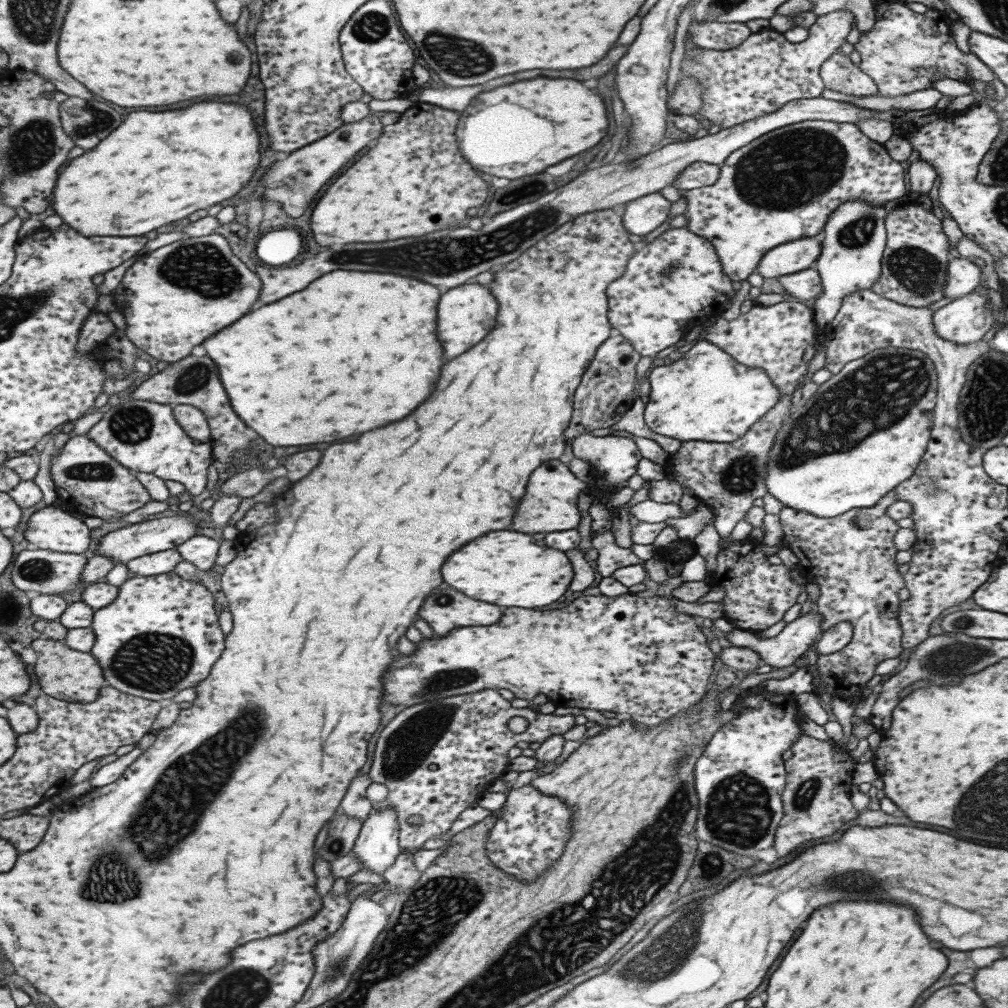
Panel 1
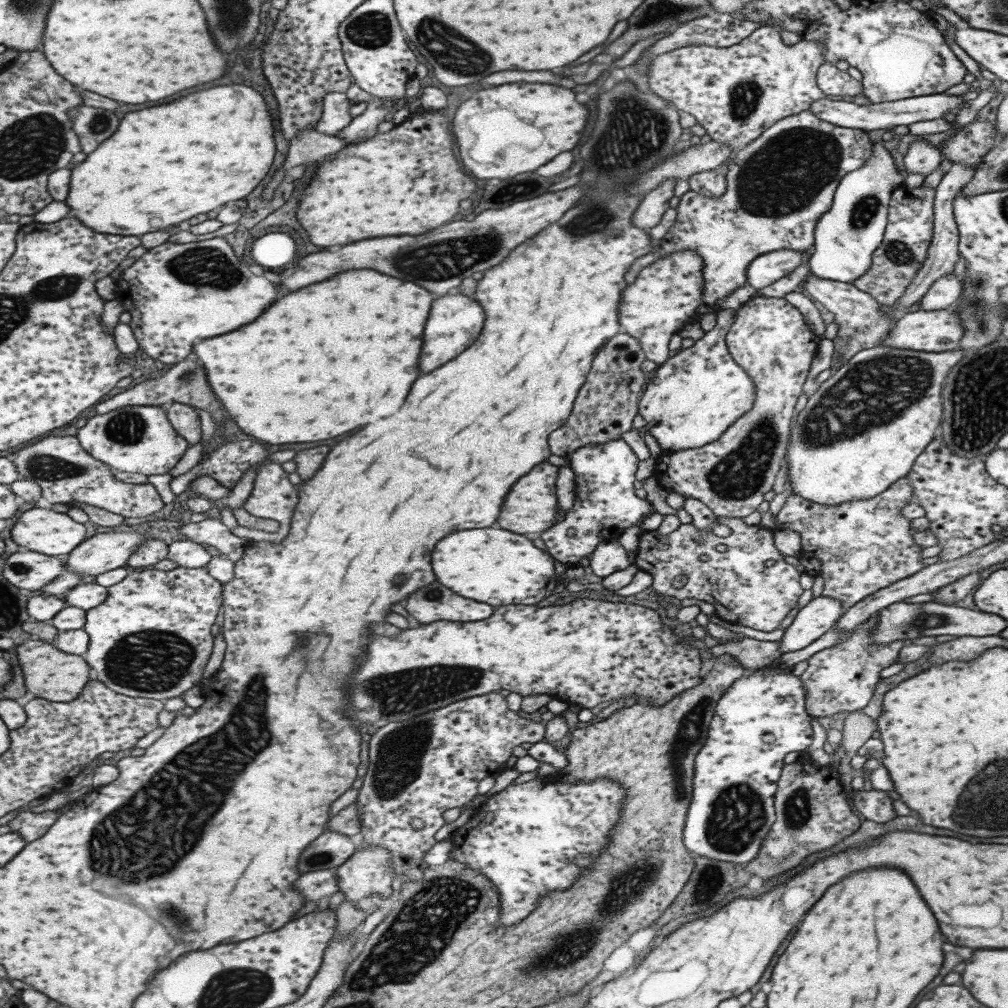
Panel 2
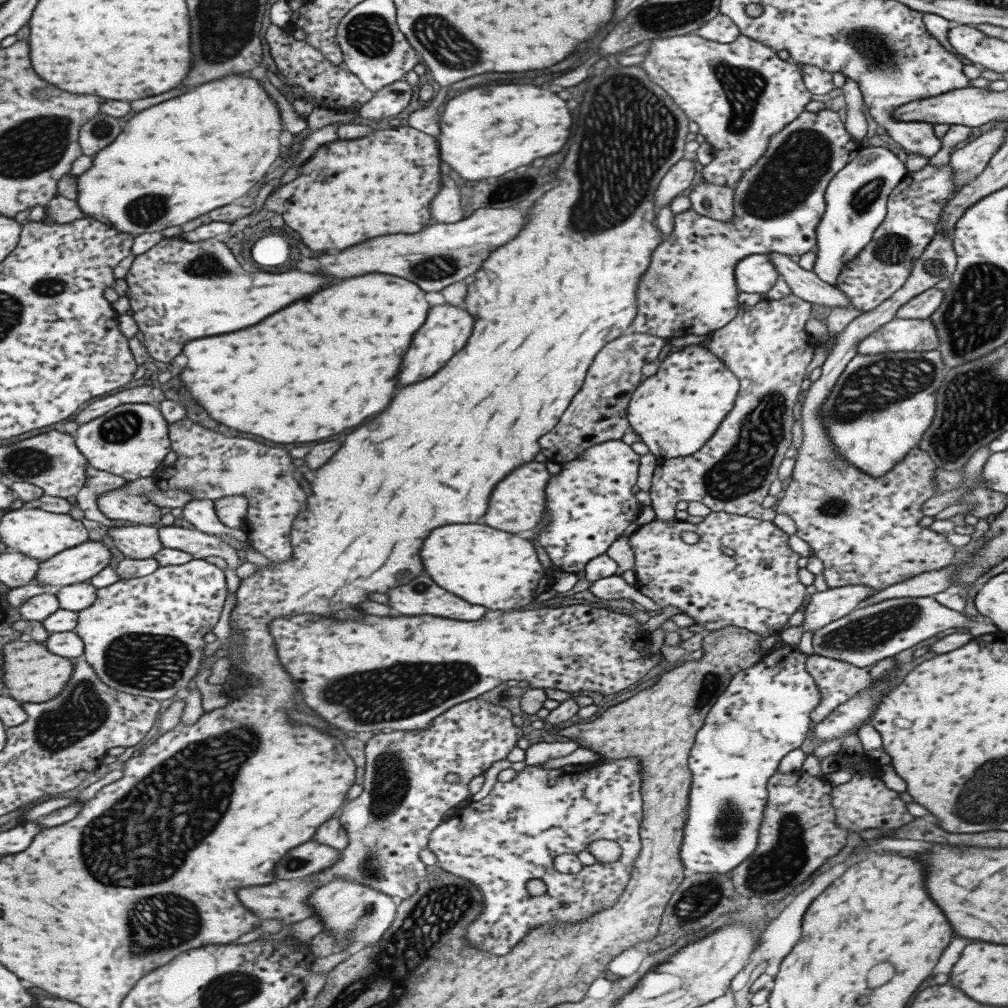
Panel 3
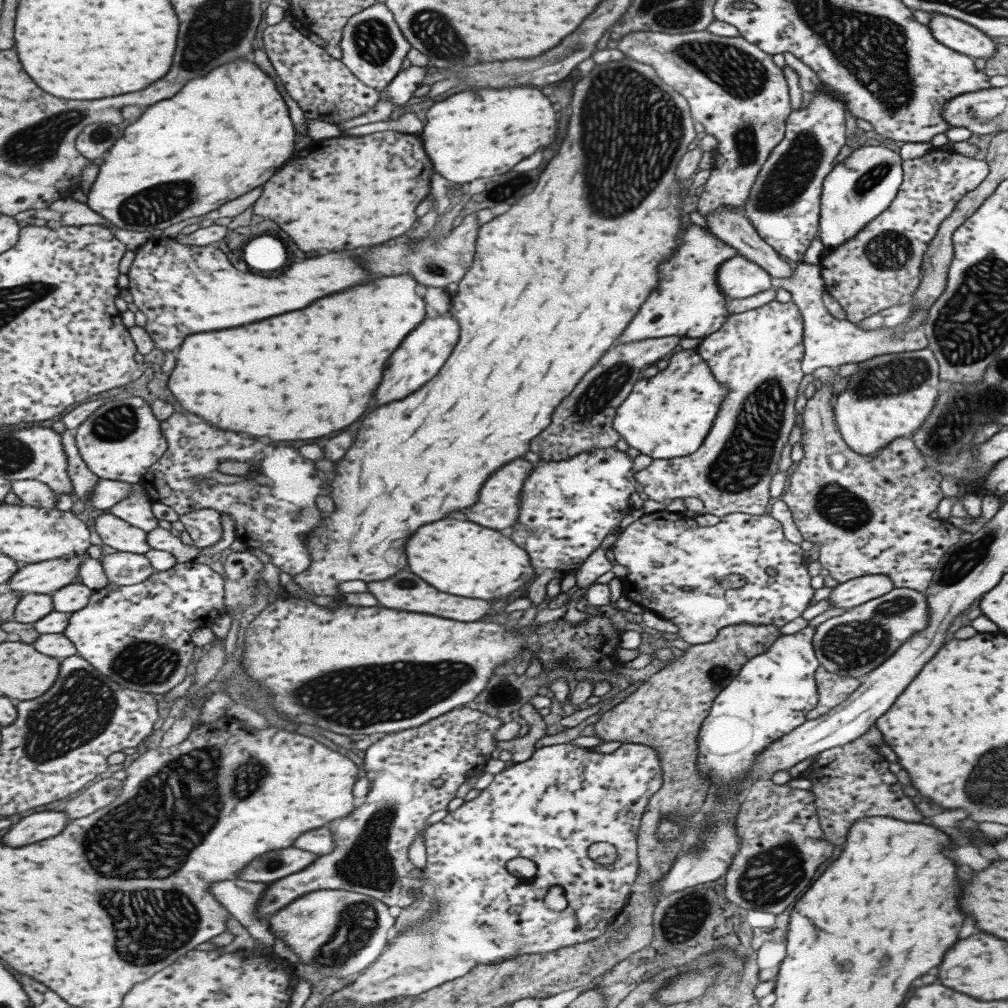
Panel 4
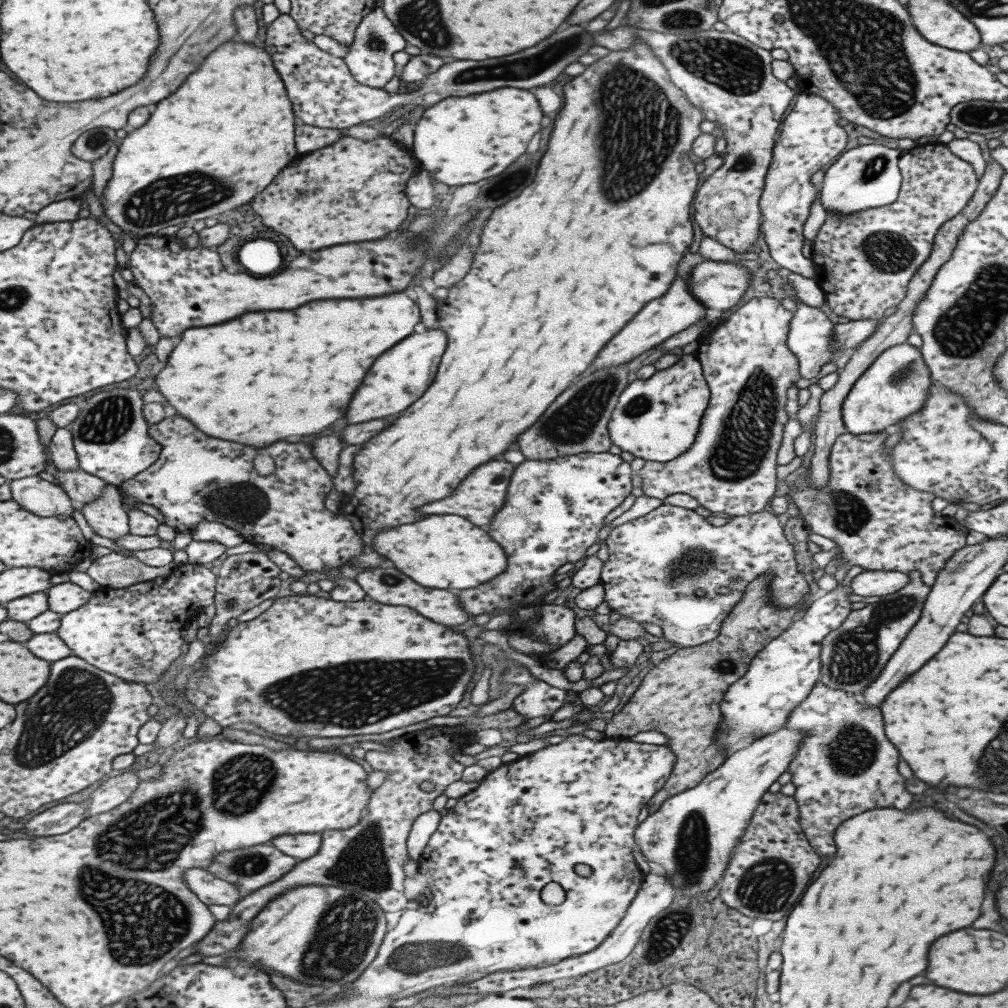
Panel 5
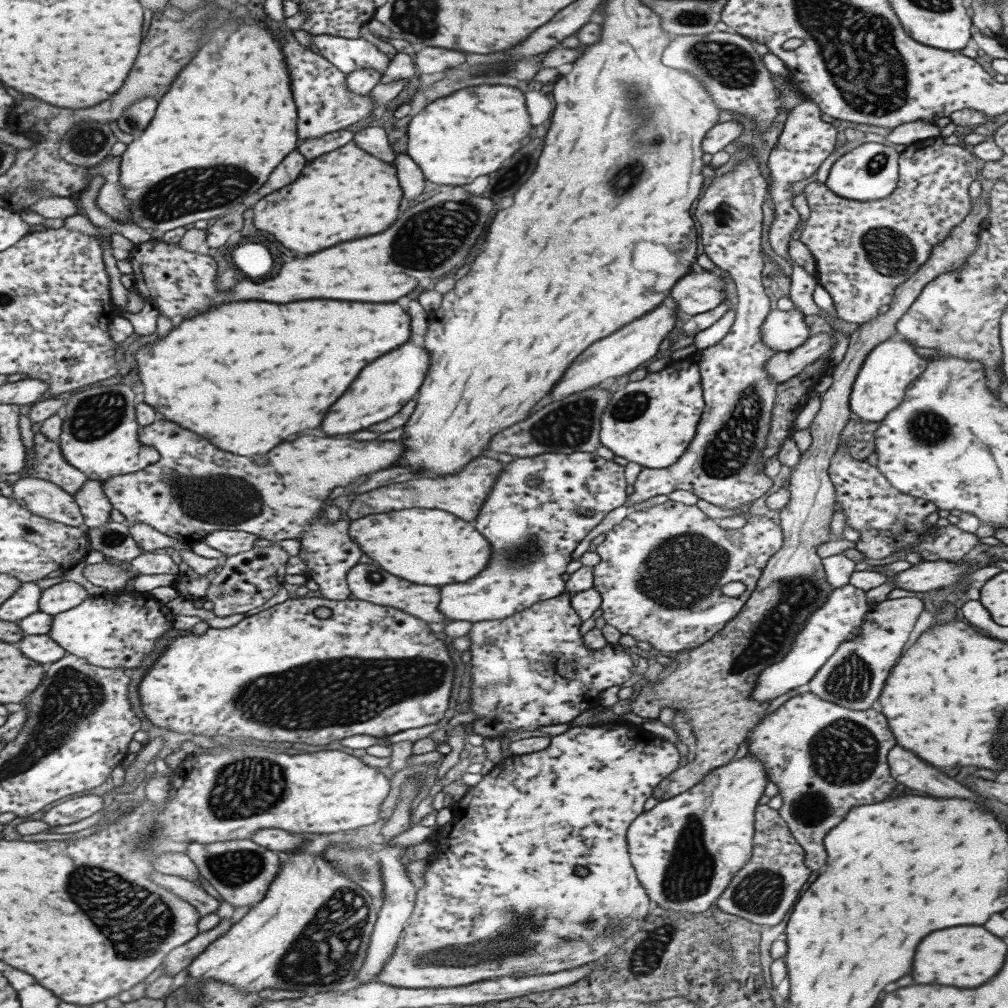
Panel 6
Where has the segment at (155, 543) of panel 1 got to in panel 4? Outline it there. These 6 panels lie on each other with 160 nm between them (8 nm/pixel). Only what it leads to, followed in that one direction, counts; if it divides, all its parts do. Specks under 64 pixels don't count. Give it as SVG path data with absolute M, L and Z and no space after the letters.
M78 554L73 559L56 559L24 565L9 580L10 590L33 594L51 594L64 586L77 583L79 569L89 556Z

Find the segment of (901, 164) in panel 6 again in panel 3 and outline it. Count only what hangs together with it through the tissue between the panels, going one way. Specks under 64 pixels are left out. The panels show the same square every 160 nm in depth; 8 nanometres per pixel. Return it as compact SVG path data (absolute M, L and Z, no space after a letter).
M927 163L915 172L908 172L901 182L888 194L886 200L886 213L880 225L873 231L872 240L852 258L847 261L842 271L837 275L835 287L847 297L853 309L868 312L880 306L887 298L899 291L905 279L909 277L914 260L924 251L937 231L938 218L942 208L954 192L954 172L949 163L934 167Z

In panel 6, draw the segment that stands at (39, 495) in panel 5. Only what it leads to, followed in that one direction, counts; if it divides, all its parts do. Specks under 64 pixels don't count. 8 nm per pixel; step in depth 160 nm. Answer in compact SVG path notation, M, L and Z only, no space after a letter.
M28 476L21 477L11 487L12 496L20 502L21 506L33 511L33 514L76 526L85 532L89 530L74 495L54 482Z

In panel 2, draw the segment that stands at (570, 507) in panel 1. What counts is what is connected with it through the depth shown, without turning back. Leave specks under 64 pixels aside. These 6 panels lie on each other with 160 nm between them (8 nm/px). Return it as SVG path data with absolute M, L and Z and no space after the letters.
M547 461L533 466L529 474L521 476L509 490L505 504L501 506L501 512L497 516L495 526L501 526L503 530L515 532L515 534L529 534L529 532L541 532L562 519L564 512L559 513L556 509L555 497L555 477L557 476L557 466L547 463Z

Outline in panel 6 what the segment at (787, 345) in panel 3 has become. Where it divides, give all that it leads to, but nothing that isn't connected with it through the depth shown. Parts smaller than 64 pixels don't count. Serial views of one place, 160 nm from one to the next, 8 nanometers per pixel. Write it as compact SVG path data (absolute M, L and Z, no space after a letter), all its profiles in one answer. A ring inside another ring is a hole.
M713 30L702 35L675 35L663 50L663 66L688 72L707 89L718 110L729 110L736 116L747 116L757 122L757 131L763 131L777 114L781 101L777 99L770 72L762 63L753 43L744 36ZM753 156L747 160L741 160L735 164L733 170L719 176L713 177L705 188L705 192L695 204L693 216L702 228L703 252L707 258L713 262L714 266L726 270L733 279L737 304L733 306L735 317L729 327L728 333L709 349L698 351L696 359L700 374L700 387L704 402L699 423L695 429L695 434L687 445L685 452L671 465L664 469L645 468L638 472L635 482L633 482L633 493L627 495L622 504L628 509L638 502L645 502L657 494L668 495L673 491L689 491L697 495L699 500L718 506L721 509L737 508L743 504L749 504L759 498L763 493L771 488L771 478L762 473L762 468L758 466L760 456L765 446L766 434L769 430L769 420L771 420L772 406L776 401L775 382L764 371L764 362L773 358L775 351L765 347L765 343L760 339L760 325L771 312L769 298L765 295L760 282L760 273L763 265L762 256L759 255L761 249L761 203L768 195L767 183L759 175L757 161Z

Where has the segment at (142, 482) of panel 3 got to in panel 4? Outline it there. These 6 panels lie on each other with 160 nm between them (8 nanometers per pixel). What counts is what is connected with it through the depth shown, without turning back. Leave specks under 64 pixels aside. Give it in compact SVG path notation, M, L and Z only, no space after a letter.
M139 482L134 484L135 488L132 493L117 503L111 510L113 514L125 519L129 524L137 526L137 528L151 532L159 526L159 519L153 516L153 501L150 501L148 493L142 489Z

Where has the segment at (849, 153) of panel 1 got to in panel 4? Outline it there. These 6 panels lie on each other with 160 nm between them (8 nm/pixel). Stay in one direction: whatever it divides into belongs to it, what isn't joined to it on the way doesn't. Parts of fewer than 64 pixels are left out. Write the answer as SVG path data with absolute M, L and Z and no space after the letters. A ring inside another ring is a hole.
M819 92L805 108L792 110L785 119L784 137L759 169L743 215L755 232L780 256L800 262L818 232L823 177L845 146L845 106L834 95ZM691 223L689 227L686 227L681 232L681 244L677 245L674 253L667 260L663 260L663 264L659 266L659 282L657 282L657 286L647 296L629 325L616 338L615 344L621 345L622 343L636 342L646 338L668 336L685 338L687 342L698 341L705 336L709 336L713 331L717 331L730 314L726 310L728 300L725 299L725 295L721 295L721 291L717 287L716 270L717 267L721 266L728 258L735 256L735 254L736 250L734 248L725 244L712 232L709 233L709 230L705 231L699 225Z

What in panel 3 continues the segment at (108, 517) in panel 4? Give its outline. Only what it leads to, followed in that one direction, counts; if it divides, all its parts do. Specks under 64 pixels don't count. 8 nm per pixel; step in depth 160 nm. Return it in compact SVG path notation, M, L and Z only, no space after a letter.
M137 525L110 527L107 532L125 557L135 560L156 558L164 543L160 537L160 529L155 526Z

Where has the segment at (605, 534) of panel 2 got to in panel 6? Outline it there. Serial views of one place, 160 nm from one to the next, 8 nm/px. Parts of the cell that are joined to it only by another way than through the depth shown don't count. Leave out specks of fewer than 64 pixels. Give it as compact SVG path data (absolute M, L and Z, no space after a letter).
M595 452L543 453L527 458L514 457L511 462L505 463L497 482L492 486L493 490L485 497L474 518L475 530L491 544L489 562L481 574L473 576L471 582L465 580L439 588L441 614L445 614L449 620L501 620L536 602L561 594L564 591L561 574L571 561L571 552L607 512L625 502L625 486L624 467L611 459L599 457Z

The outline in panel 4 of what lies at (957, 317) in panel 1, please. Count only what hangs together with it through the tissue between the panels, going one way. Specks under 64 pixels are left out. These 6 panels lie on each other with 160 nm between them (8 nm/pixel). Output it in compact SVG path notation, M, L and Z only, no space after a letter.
M800 261L788 277L770 277L771 288L747 298L728 301L726 310L730 315L741 314L741 312L759 308L759 306L775 300L776 289L783 289L789 292L789 295L791 295L790 302L795 304L803 318L803 359L801 360L800 369L805 376L811 374L815 368L821 368L821 366L828 366L833 370L843 364L863 363L865 360L875 356L913 352L913 350L923 350L923 348L927 347L926 336L919 328L905 331L903 326L897 326L893 329L865 331L857 328L856 324L847 320L836 320L833 316L830 316L821 300L825 284L821 278L820 270L820 265Z

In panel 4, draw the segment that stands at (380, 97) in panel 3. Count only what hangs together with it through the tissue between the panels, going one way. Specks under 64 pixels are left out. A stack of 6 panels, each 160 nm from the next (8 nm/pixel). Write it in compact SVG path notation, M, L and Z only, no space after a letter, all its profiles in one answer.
M410 65L397 73L385 88L386 95L390 98L395 107L402 106L417 86L428 80L425 67Z

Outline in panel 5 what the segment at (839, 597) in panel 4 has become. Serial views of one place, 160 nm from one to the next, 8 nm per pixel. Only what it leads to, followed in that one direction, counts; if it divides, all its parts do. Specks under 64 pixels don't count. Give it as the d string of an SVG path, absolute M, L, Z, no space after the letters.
M861 571L853 576L850 589L857 596L885 596L909 582L907 574L897 571Z

